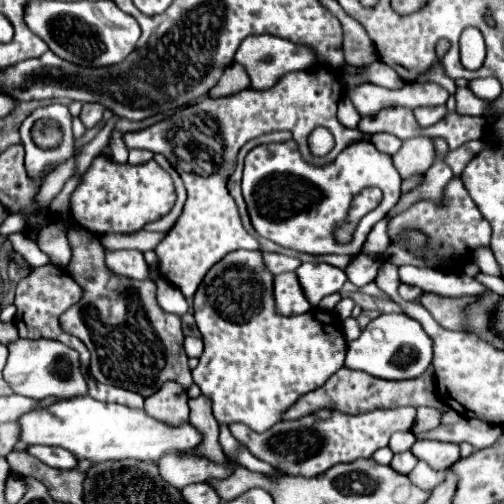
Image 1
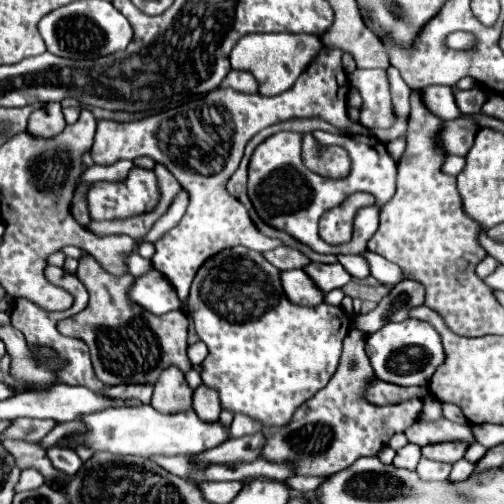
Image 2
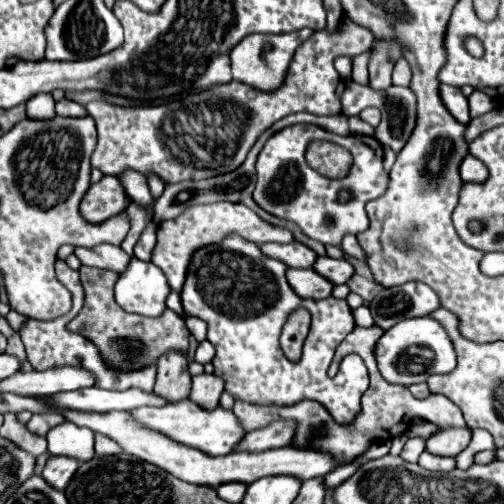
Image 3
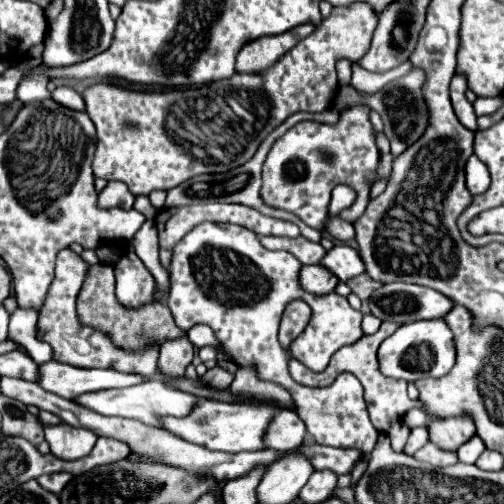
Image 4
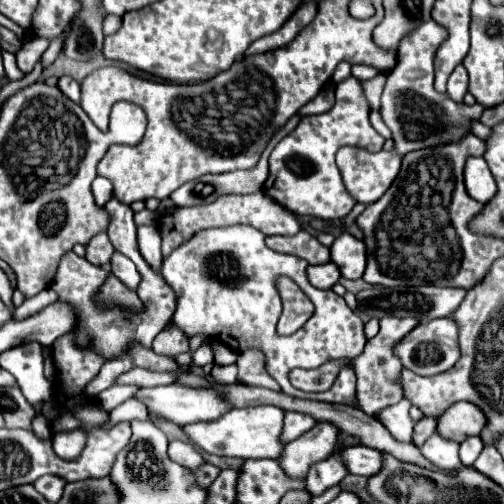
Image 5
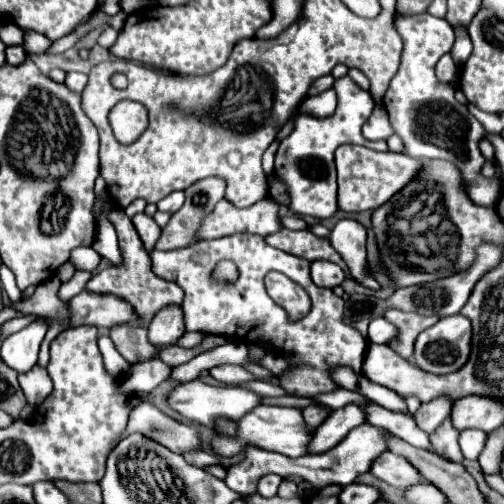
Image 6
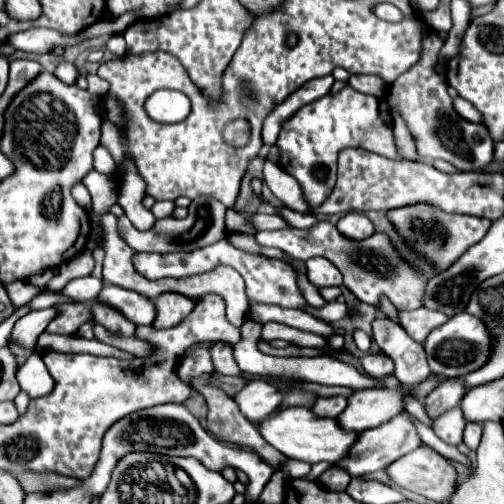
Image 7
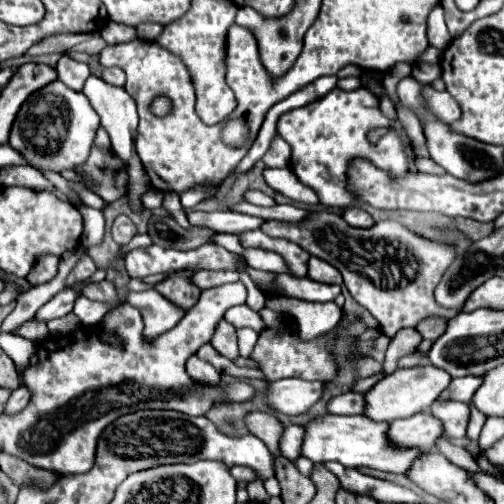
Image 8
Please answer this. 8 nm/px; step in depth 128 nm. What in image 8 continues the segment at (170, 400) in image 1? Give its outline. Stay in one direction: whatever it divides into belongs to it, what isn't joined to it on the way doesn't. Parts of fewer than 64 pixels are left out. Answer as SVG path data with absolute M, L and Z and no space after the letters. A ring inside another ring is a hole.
M174 272L174 274L168 276L168 280L160 282L160 284L156 286L156 290L158 290L166 300L174 302L178 308L190 310L190 308L196 304L198 296L200 296L200 290L198 290L196 286L188 284L188 280L186 280L190 274L192 274L192 272Z

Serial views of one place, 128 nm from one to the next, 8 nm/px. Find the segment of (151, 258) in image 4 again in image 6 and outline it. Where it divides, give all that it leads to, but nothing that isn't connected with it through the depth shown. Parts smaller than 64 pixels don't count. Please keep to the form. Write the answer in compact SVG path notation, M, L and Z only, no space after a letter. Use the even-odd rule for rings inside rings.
M136 214L136 216L132 218L132 222L134 222L134 226L136 226L138 234L140 234L140 240L142 240L144 248L146 248L148 252L152 252L154 246L156 246L156 240L158 240L160 234L162 234L160 226L158 226L150 216L146 216L146 214Z

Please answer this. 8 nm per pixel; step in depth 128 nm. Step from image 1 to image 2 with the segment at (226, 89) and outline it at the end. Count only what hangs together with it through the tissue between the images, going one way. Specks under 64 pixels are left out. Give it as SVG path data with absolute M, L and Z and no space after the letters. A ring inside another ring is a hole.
M230 70L228 76L222 80L220 88L232 88L232 90L238 90L238 92L244 92L244 94L258 92L254 76L246 70Z

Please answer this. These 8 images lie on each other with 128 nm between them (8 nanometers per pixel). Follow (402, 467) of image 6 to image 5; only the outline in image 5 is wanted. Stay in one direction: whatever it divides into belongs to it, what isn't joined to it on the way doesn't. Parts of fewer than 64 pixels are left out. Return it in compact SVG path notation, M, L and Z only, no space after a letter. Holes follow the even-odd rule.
M362 444L352 446L352 448L344 448L340 452L340 458L350 474L358 474L358 476L366 476L366 478L376 474L380 470L380 464L382 464L380 452L374 448L362 446Z

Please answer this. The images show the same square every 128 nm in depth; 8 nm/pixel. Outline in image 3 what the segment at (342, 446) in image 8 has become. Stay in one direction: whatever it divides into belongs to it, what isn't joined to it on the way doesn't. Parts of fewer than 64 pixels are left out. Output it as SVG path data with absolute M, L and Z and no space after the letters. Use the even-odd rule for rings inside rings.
M182 400L176 404L166 404L160 408L136 408L128 412L134 420L138 420L142 426L156 430L164 436L168 436L170 440L176 440L178 444L186 444L190 448L200 448L204 454L210 456L222 456L222 454L230 454L232 448L240 442L240 438L244 436L242 426L238 424L236 416L230 410L224 408L216 408L212 412L192 404L192 400Z

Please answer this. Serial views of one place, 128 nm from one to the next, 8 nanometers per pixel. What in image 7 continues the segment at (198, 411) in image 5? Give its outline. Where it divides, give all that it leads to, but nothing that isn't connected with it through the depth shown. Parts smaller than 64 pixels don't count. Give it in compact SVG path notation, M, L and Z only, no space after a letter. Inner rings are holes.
M250 380L240 392L234 394L234 402L250 422L260 422L276 412L280 400L280 388L266 380Z

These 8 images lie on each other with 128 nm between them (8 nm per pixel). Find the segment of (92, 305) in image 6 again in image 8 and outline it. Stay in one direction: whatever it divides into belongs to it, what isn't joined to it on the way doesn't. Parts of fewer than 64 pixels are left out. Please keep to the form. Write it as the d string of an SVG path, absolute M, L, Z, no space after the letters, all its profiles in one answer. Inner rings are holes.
M154 288L142 292L124 290L122 300L140 310L144 320L144 334L148 338L174 328L176 322L184 316L184 310L174 308L174 304L164 300L164 296L160 296Z

